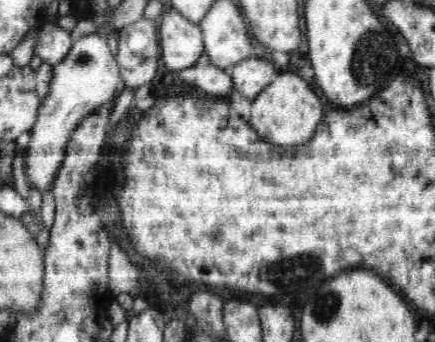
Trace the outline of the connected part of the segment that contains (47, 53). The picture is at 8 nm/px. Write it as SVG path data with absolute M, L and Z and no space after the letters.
M49 21L49 25L43 23L37 33L35 54L41 58L41 61L47 61L54 66L67 57L73 42L71 32L60 26L57 27L57 22Z

